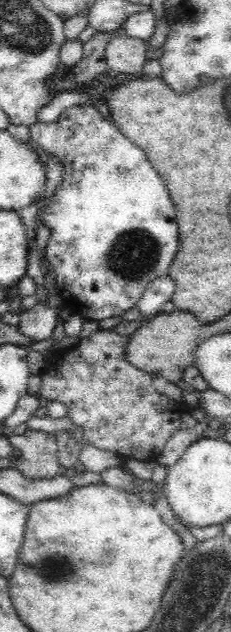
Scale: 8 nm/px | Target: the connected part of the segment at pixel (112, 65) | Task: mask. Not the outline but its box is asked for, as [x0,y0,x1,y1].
[105,30,148,73]

